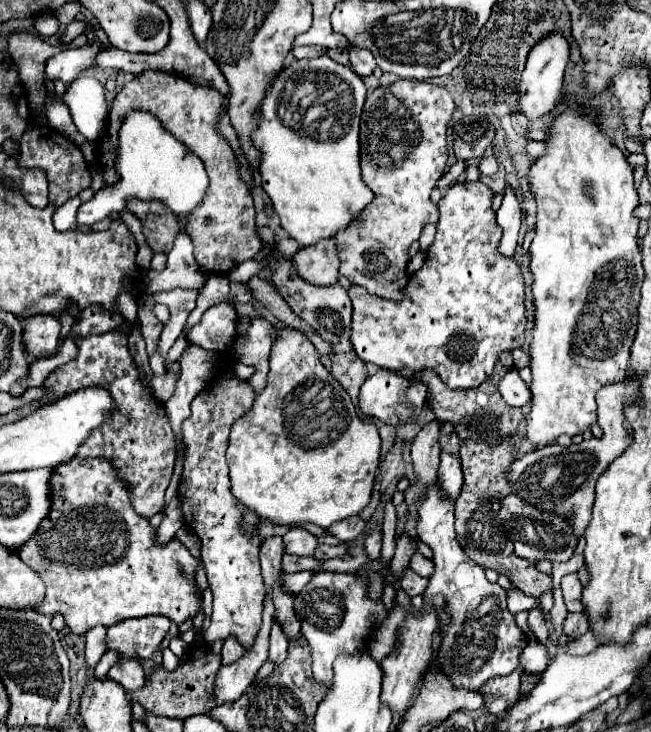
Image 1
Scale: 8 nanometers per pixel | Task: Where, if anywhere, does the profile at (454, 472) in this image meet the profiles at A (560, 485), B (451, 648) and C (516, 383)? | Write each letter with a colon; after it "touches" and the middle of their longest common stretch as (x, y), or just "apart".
A: apart
B: touches (445, 492)
C: apart

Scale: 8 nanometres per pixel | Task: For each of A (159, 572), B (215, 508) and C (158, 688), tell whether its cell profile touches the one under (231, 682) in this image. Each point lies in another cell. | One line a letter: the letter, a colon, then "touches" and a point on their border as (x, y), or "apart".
A: apart
B: touches (261, 621)
C: touches (214, 685)

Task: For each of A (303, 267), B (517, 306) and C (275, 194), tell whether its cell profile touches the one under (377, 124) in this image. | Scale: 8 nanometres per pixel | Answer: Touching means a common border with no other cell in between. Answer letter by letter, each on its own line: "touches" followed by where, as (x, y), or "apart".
A: touches (337, 255)
B: touches (382, 297)
C: touches (360, 171)

